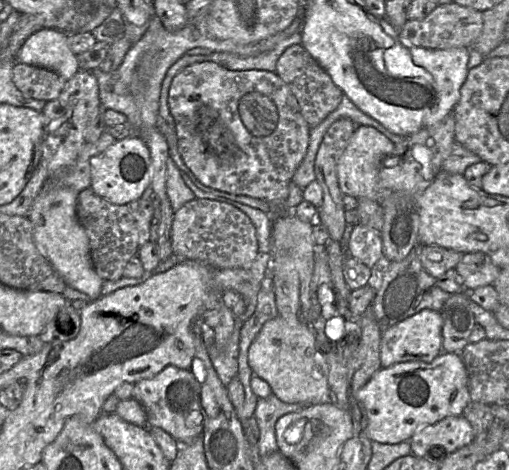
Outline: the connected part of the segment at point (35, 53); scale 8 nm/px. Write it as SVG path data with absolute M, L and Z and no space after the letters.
M41 29L26 40L18 52L17 62L52 70L69 80L80 69L67 38L68 34L59 29Z

